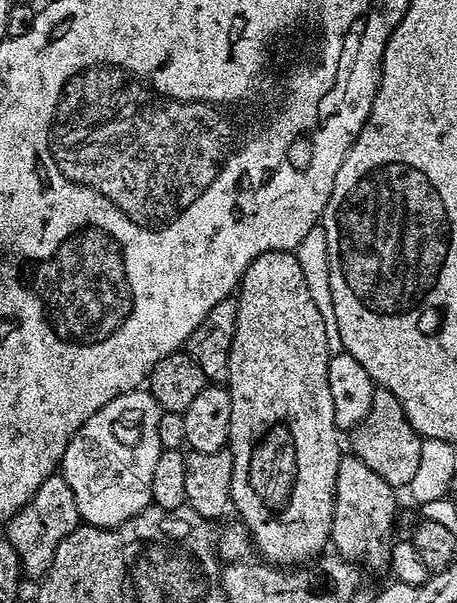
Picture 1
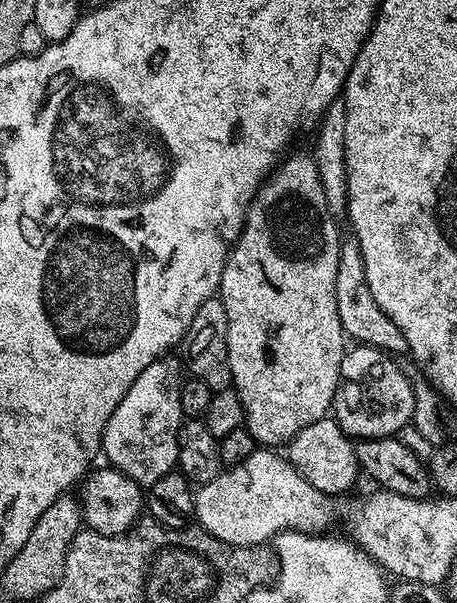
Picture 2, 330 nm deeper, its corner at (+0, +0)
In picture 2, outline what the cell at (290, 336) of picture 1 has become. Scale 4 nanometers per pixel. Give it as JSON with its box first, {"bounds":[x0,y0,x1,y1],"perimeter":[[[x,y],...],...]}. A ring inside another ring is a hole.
{"bounds":[218,151,346,446],"perimeter":[[[307,151],[296,152],[293,156],[285,155],[278,167],[260,185],[254,199],[247,205],[244,218],[244,230],[228,253],[228,261],[222,270],[222,278],[218,289],[218,299],[226,306],[226,322],[228,323],[228,365],[232,375],[232,387],[236,389],[238,398],[244,407],[244,424],[249,434],[260,446],[287,445],[306,426],[325,419],[333,411],[336,402],[336,391],[340,385],[340,371],[346,345],[344,335],[346,329],[338,314],[338,298],[336,297],[336,279],[338,278],[338,250],[342,232],[336,229],[337,217],[332,216],[327,208],[326,196],[319,181],[315,158]]]}

